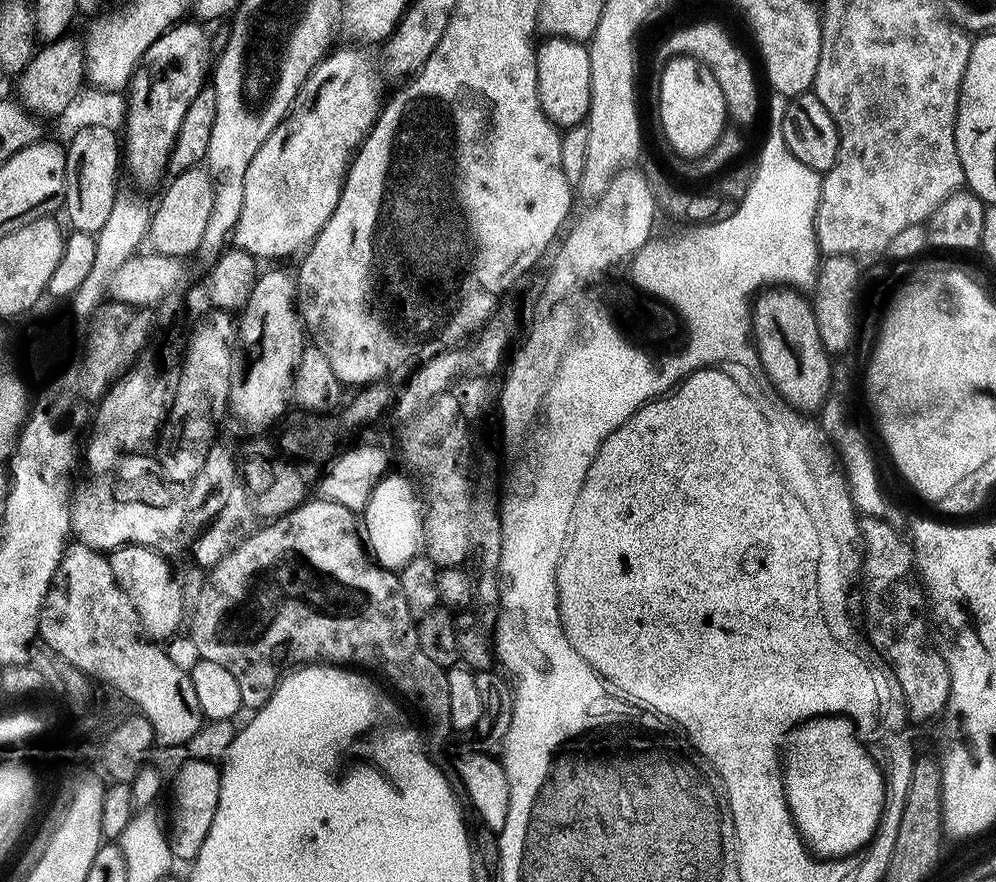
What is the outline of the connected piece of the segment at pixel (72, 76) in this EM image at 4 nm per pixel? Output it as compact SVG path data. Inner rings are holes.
M69 34L61 36L58 40L45 43L37 51L31 63L25 66L23 72L18 76L18 100L23 104L33 116L37 118L56 118L62 114L62 110L66 109L74 98L78 98L86 88L86 73L84 70L84 46L79 39L75 40L75 35Z

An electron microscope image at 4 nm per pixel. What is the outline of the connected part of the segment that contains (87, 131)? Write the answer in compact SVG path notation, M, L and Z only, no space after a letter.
M86 126L73 132L66 144L66 190L62 208L68 211L68 220L75 231L95 234L106 226L106 218L114 210L120 172L122 176L122 140L116 130Z

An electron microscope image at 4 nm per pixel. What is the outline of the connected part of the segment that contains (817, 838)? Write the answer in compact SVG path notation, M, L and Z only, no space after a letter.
M840 716L805 721L789 737L782 764L784 796L804 844L819 859L853 855L876 833L886 780L868 752L852 721Z

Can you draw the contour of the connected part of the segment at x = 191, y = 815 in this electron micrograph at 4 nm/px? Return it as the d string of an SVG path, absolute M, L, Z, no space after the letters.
M194 759L186 762L179 770L173 784L172 781L170 784L173 814L170 818L170 826L168 825L166 839L173 859L178 862L179 860L185 860L185 862L195 860L212 825L221 790L221 769L215 763Z

